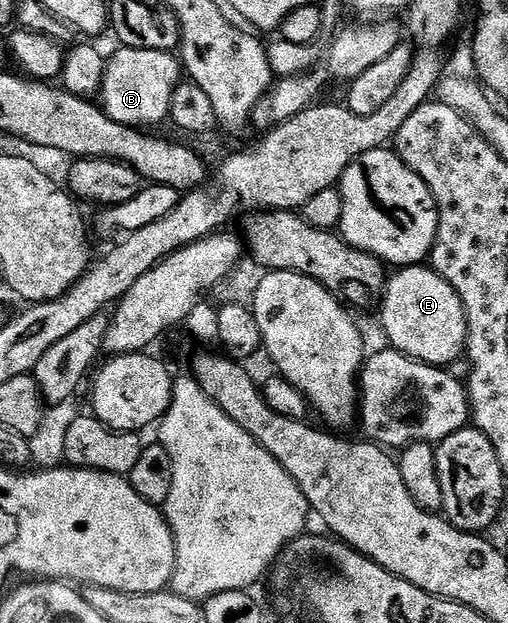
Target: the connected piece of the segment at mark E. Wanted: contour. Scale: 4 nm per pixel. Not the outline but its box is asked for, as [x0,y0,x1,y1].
[379,266,467,366]

